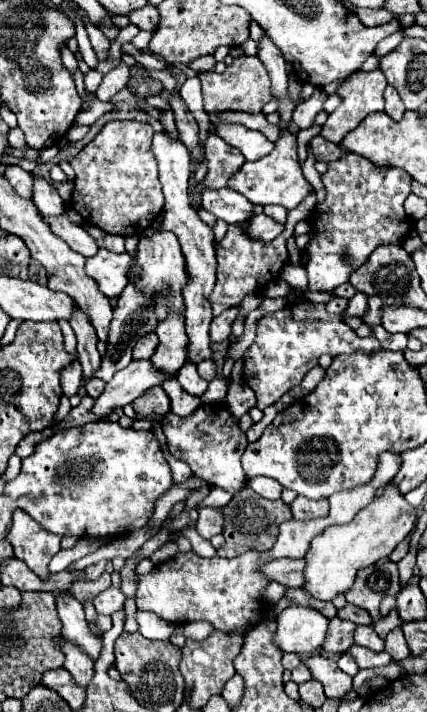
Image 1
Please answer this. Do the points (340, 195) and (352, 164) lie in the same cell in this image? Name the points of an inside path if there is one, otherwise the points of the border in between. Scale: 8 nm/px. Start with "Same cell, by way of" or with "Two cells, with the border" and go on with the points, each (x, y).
Same cell, by way of (354, 182)

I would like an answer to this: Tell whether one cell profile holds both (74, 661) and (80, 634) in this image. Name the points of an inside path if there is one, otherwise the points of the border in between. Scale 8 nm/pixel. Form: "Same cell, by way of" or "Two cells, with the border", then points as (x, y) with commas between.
Two cells, with the border (62, 637), (65, 637), (69, 642), (75, 643), (75, 646), (78, 646), (85, 652), (94, 663)

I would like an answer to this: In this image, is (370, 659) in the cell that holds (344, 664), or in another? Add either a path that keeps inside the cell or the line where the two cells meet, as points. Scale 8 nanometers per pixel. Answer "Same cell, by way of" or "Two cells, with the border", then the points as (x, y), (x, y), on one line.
Two cells, with the border (347, 653), (351, 654), (351, 656), (355, 659), (357, 666), (359, 666), (360, 669)

